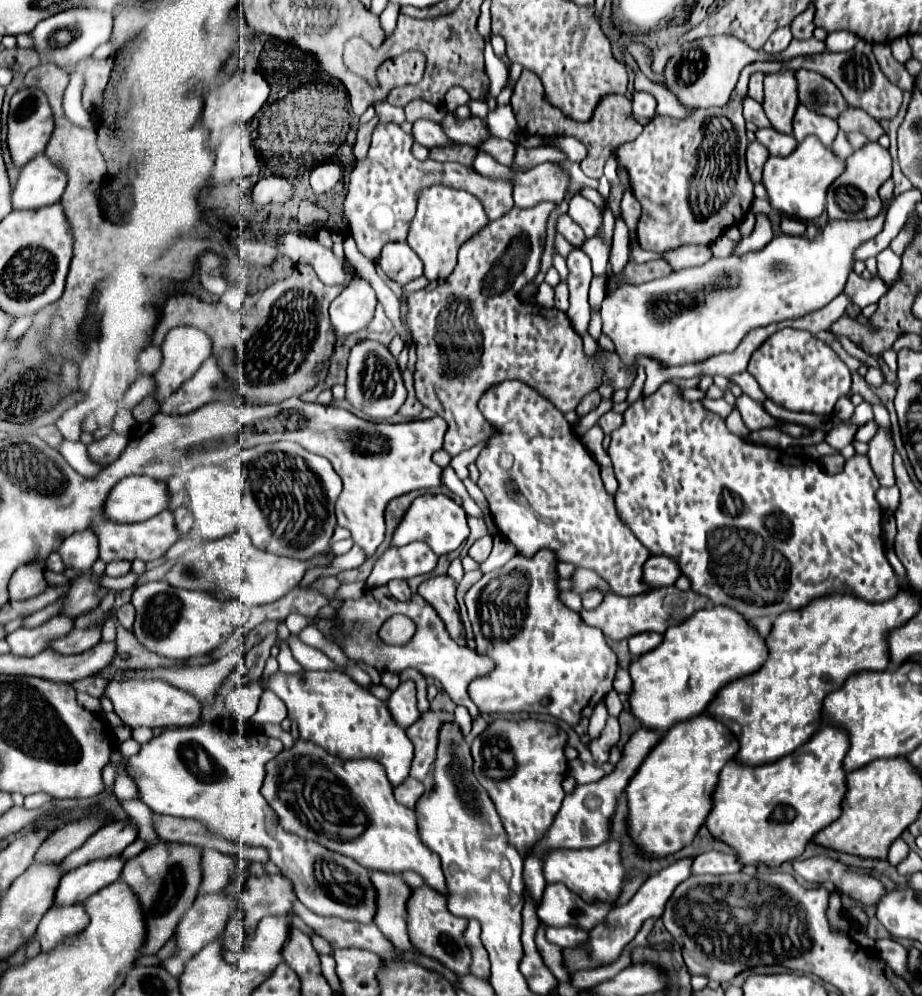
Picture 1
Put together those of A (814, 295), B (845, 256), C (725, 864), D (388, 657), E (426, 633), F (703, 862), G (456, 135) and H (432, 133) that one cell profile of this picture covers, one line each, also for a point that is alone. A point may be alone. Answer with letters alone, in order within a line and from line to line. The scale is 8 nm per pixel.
A B
C F
D E
G
H

